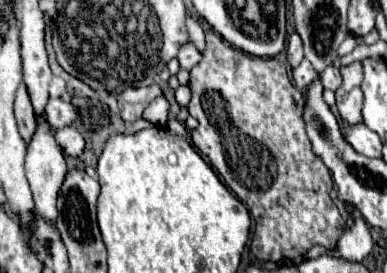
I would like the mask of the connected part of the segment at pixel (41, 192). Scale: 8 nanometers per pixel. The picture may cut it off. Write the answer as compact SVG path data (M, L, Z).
M42 116L42 120L36 118L36 132L32 136L32 140L26 146L26 178L30 182L32 188L32 196L34 196L34 204L38 208L38 212L42 214L42 218L46 220L54 220L56 218L56 194L58 188L62 186L62 180L66 176L66 160L64 160L64 152L56 142L56 136L52 132L50 122L46 120L46 116Z

